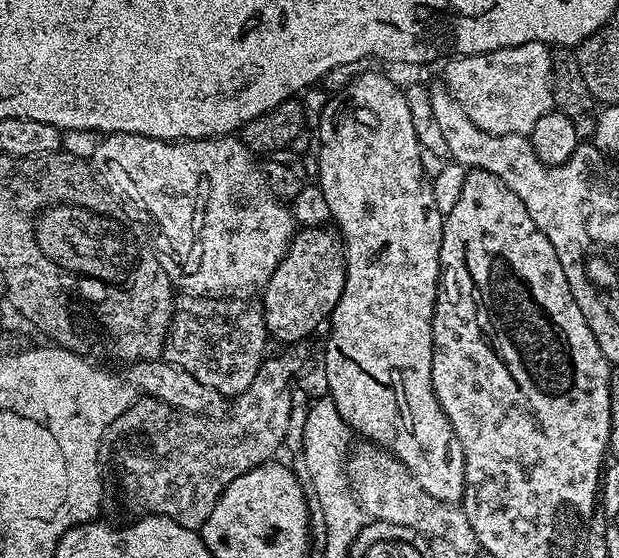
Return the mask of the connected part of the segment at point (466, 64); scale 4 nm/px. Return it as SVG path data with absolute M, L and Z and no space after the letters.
M535 41L489 53L454 57L443 66L445 69L442 81L448 86L448 91L454 95L454 99L462 103L462 111L466 111L468 118L478 127L482 127L482 131L499 137L515 133L528 135L531 134L534 123L538 123L542 115L551 113L554 109L552 104L552 54L553 50L549 46Z

